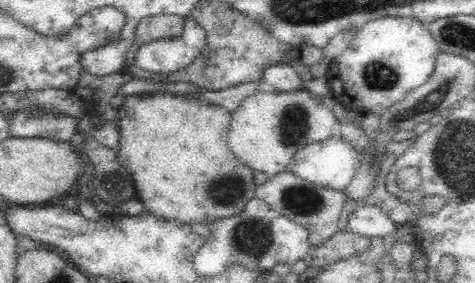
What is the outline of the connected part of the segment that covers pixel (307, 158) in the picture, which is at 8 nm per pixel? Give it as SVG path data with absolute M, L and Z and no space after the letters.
M332 136L328 140L308 144L306 148L302 148L294 156L294 160L290 162L288 172L296 174L298 178L302 178L302 180L306 180L310 184L342 192L350 184L350 180L354 178L354 172L358 170L358 166L360 166L360 152L354 146L350 146L348 142L344 142L340 136Z

